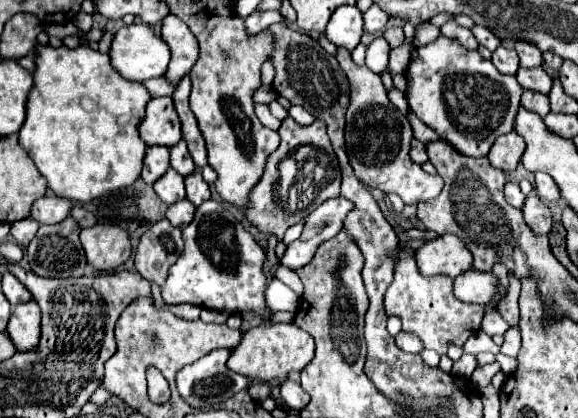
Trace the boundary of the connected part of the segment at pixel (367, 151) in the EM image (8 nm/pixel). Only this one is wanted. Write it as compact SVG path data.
M339 49L337 59L349 77L351 103L347 109L347 127L345 127L345 149L349 163L355 171L355 177L365 185L379 189L383 193L395 193L403 199L405 205L417 205L429 199L435 199L443 189L443 179L439 175L425 173L409 157L409 143L413 131L405 115L389 101L387 91L381 83L381 77L367 67L357 67L351 61L347 49Z

